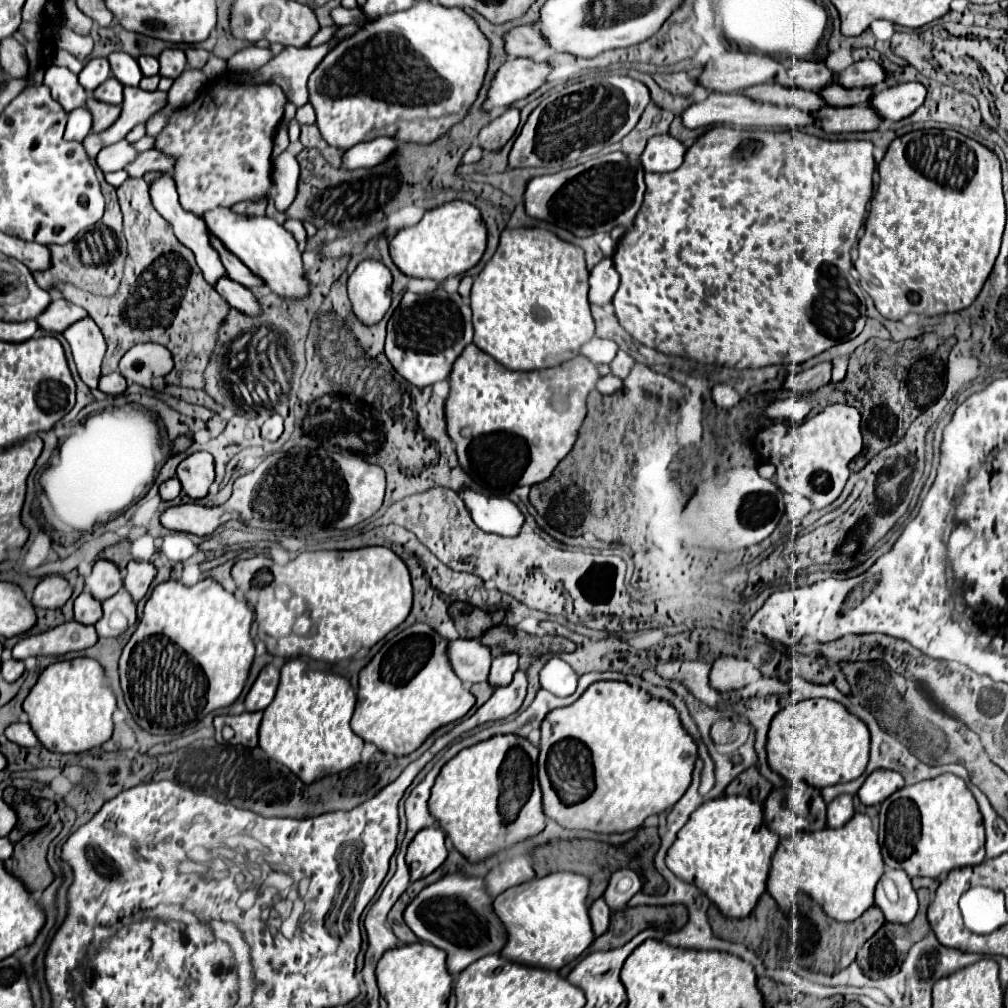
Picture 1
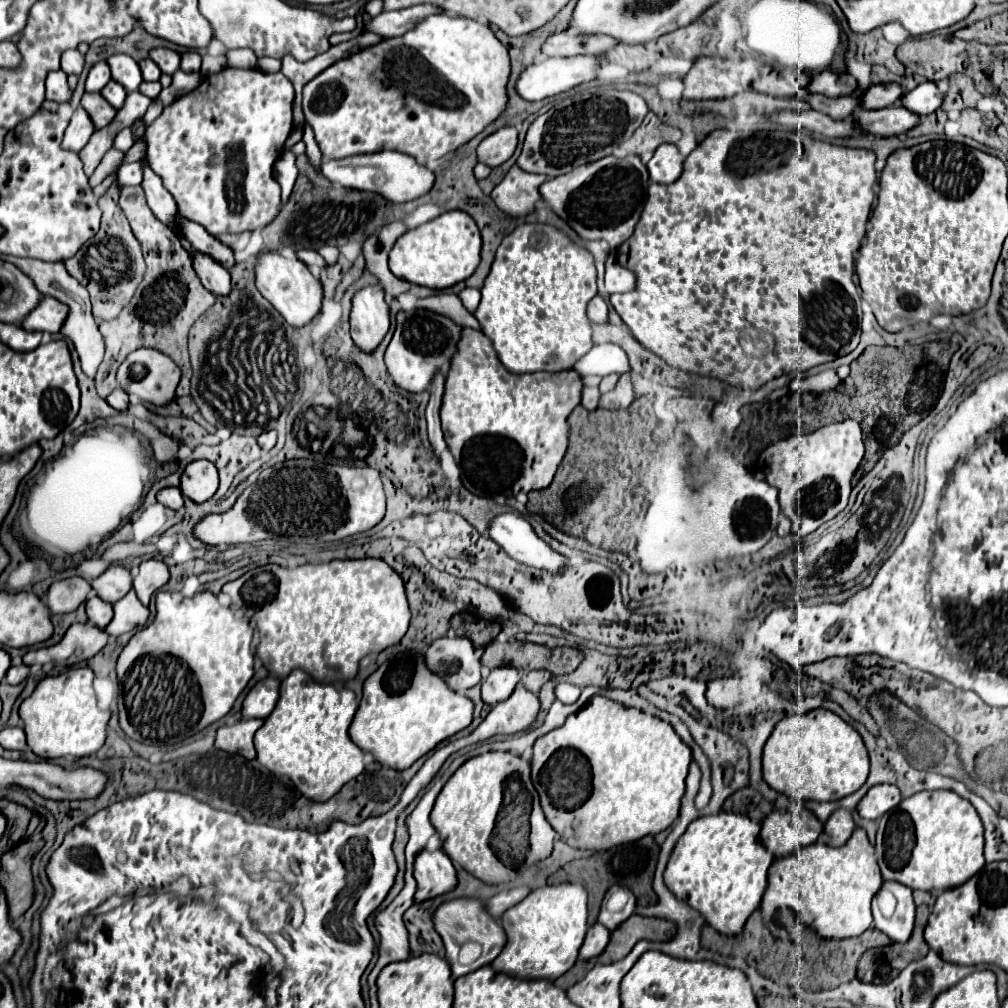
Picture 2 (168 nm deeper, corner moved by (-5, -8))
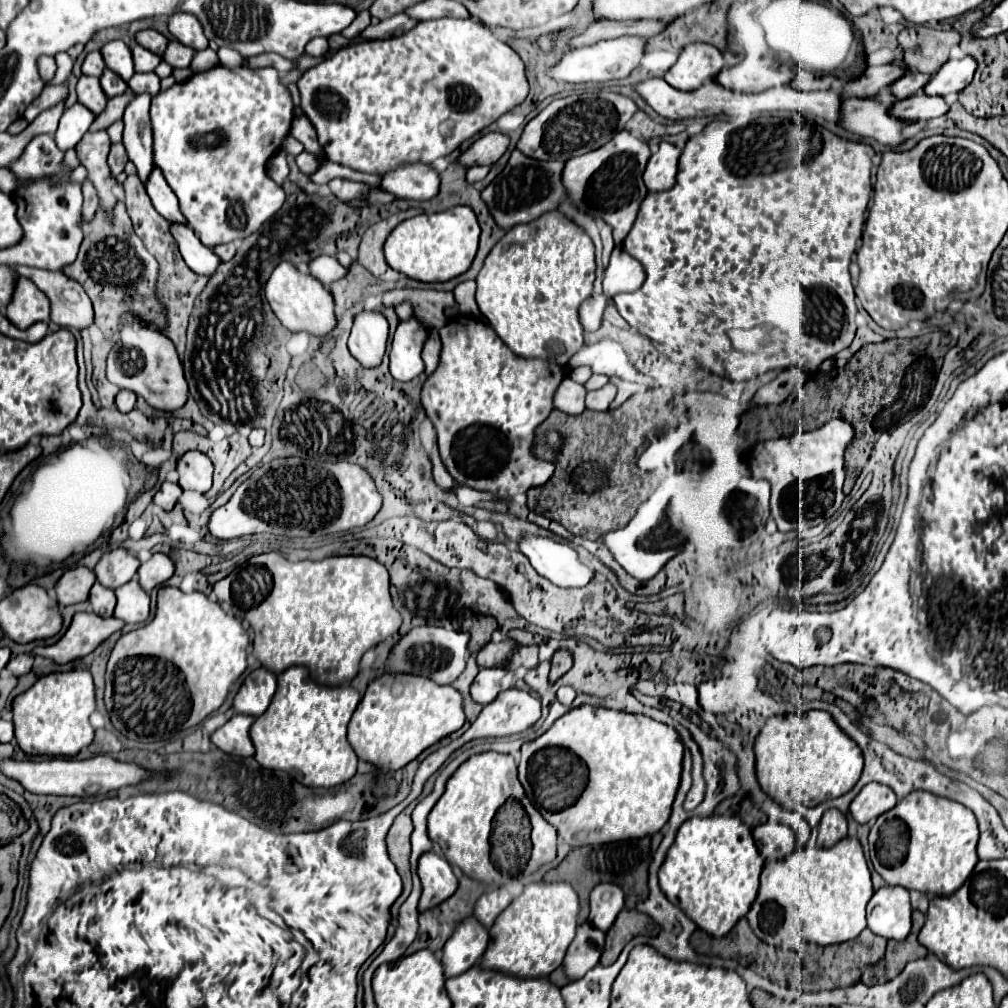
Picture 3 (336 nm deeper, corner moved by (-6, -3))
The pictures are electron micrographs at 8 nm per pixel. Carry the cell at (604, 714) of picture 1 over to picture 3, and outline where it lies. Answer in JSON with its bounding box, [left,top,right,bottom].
[523,705,683,847]

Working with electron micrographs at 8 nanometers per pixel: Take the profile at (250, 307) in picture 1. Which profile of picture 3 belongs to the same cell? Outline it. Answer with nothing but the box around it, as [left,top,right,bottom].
[171,223,221,275]

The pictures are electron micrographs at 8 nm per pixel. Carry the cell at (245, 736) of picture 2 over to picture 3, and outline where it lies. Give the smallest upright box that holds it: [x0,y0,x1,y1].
[211,715,255,757]

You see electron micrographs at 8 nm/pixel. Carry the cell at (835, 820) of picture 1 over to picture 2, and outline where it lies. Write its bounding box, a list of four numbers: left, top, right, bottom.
[822,808,856,846]

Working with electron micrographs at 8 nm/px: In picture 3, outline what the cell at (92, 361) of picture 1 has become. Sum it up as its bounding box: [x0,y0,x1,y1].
[17,267,93,329]

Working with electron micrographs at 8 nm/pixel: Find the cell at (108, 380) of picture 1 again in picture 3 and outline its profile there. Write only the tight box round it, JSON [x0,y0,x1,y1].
[115,391,135,413]

